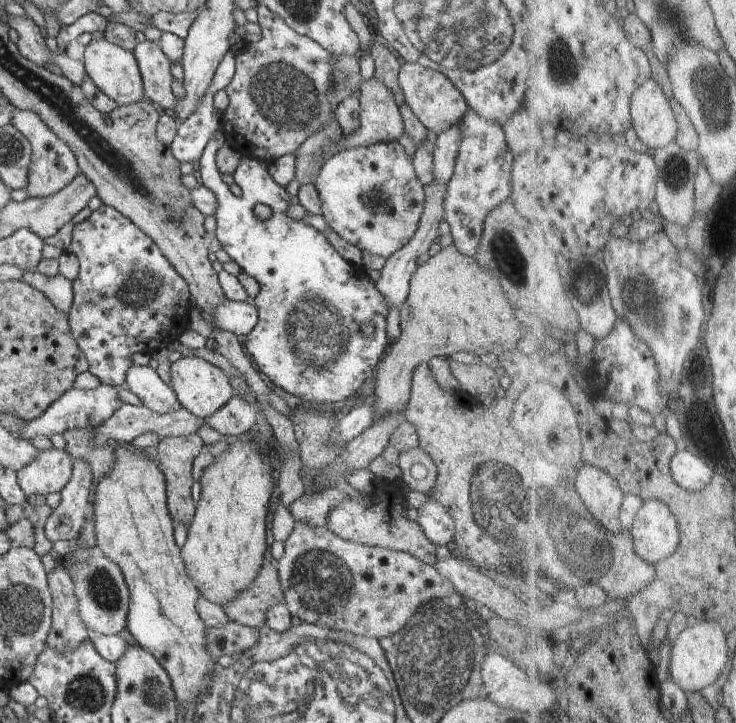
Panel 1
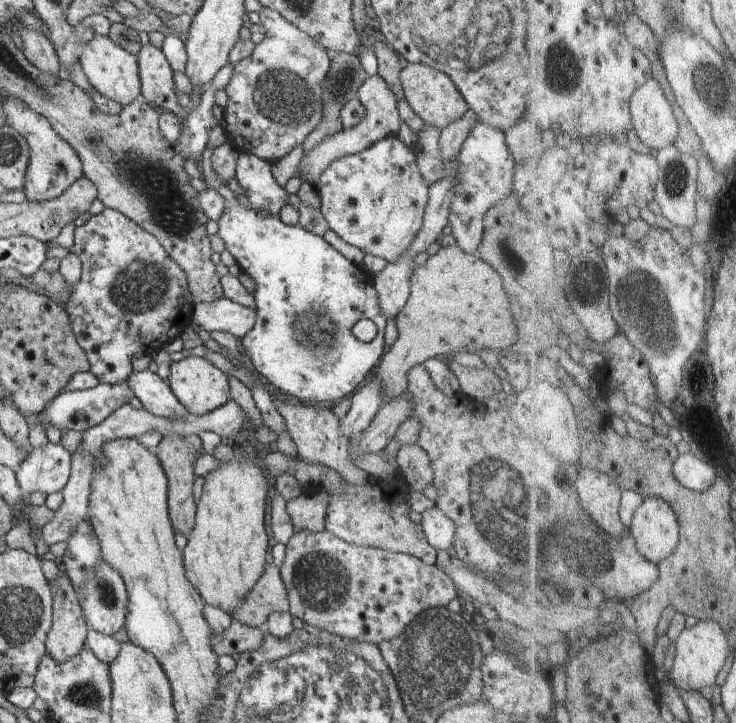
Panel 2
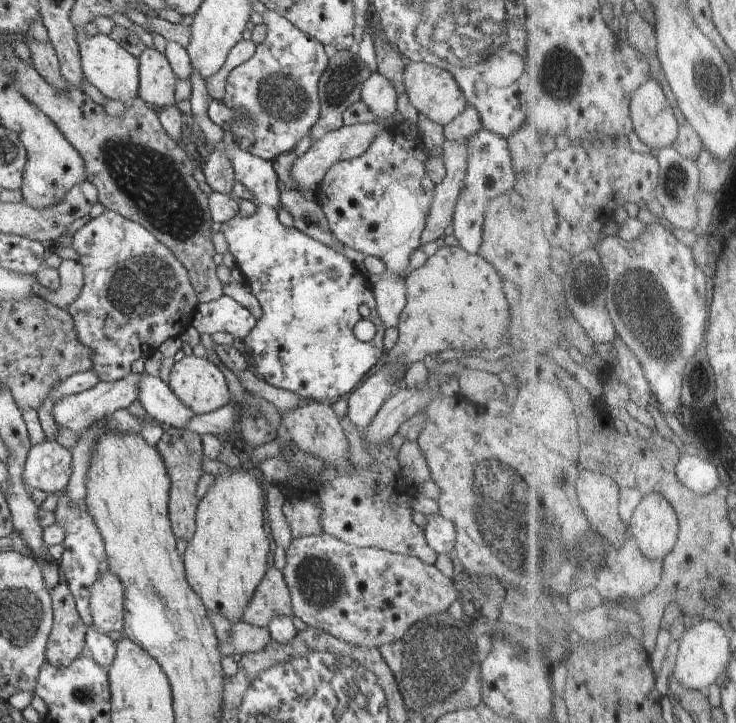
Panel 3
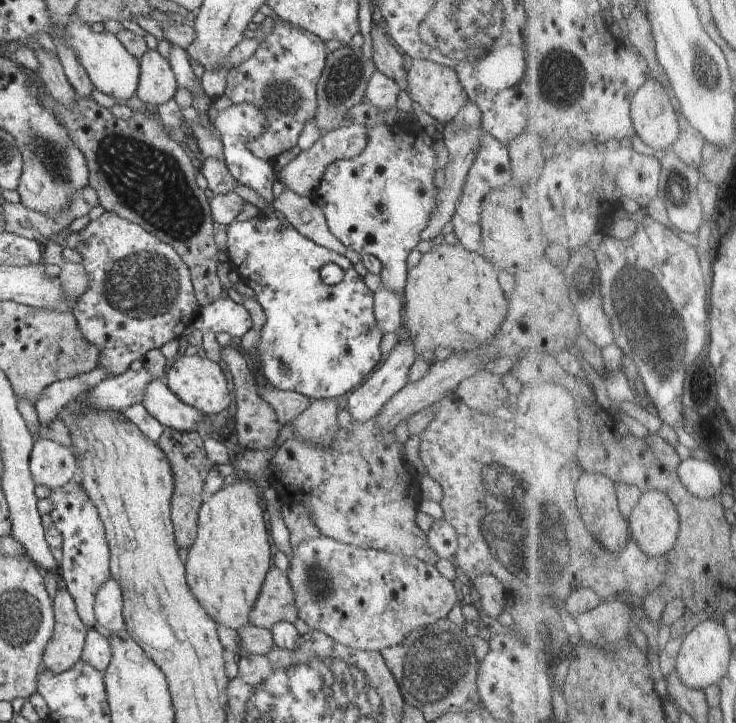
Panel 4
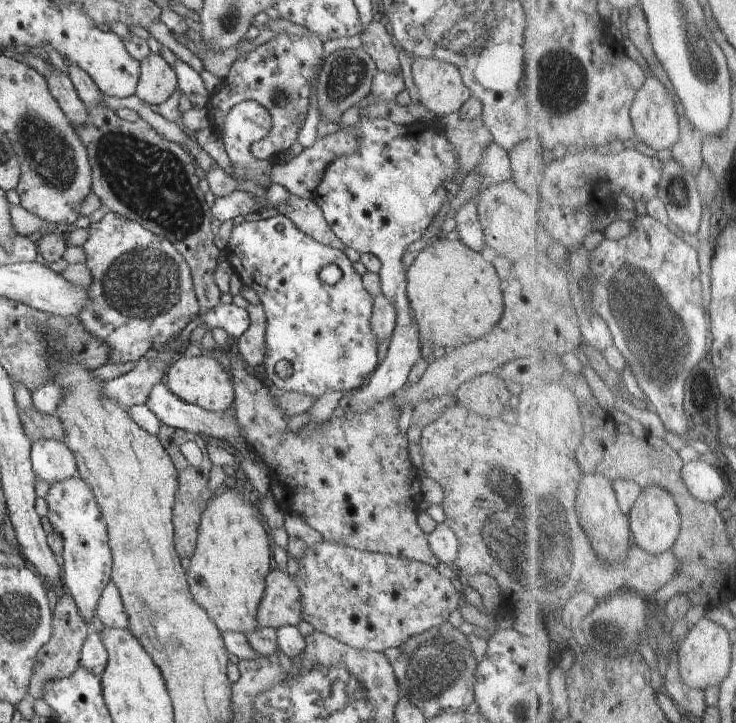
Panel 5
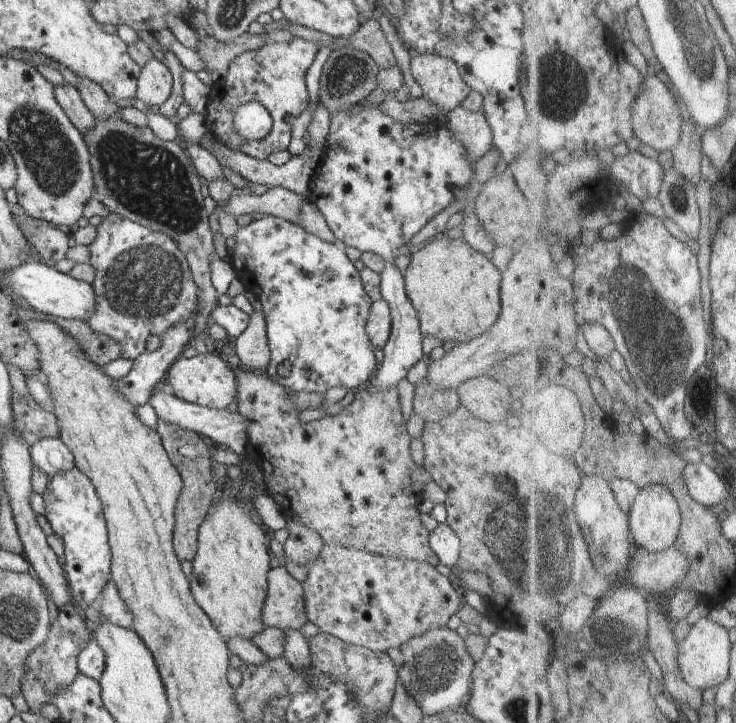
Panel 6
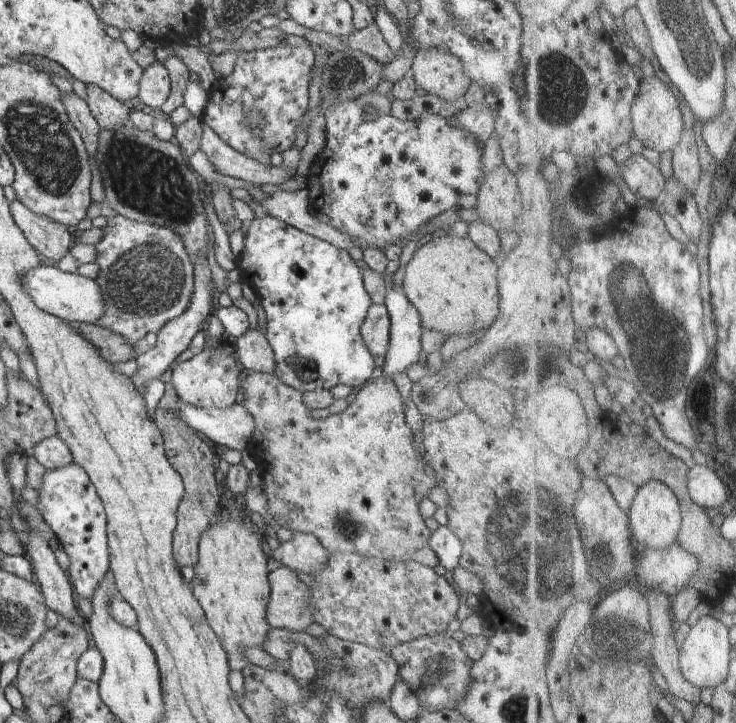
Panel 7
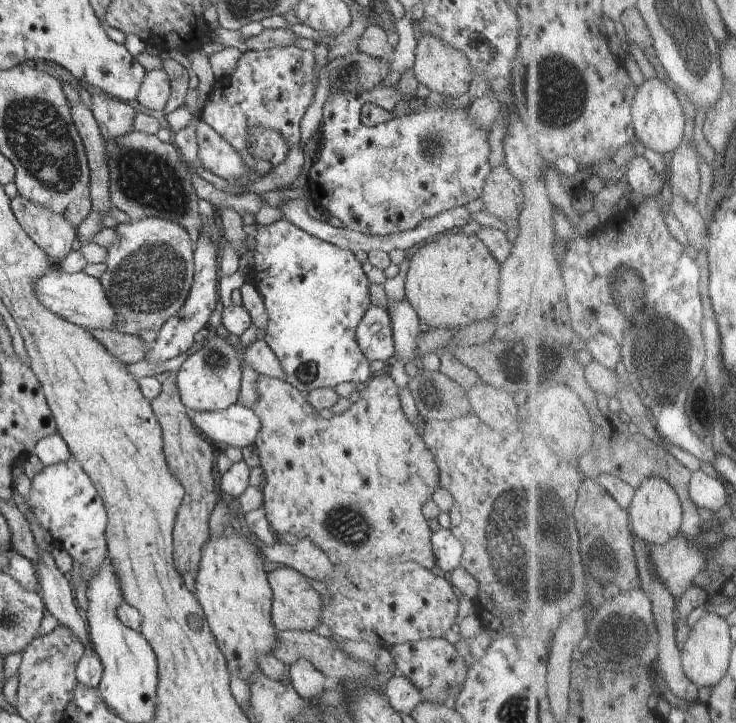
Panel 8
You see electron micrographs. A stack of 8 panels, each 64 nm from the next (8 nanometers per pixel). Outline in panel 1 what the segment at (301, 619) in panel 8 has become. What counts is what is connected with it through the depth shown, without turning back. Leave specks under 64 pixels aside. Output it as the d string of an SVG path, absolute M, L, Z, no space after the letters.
M265 560L258 576L234 600L223 606L230 621L258 628L267 622L266 613L274 604L285 604L275 561Z

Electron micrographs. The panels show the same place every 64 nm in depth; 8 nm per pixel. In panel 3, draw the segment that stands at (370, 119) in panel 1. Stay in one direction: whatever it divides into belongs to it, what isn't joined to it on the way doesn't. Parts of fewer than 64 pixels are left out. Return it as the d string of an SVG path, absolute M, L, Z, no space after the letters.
M378 72L372 73L366 79L366 82L363 82L361 100L376 116L376 121L358 123L356 125L343 125L334 131L327 132L322 138L313 143L301 158L296 158L293 161L289 168L289 174L296 184L296 190L298 192L308 192L308 190L315 192L332 164L359 157L382 130L387 129L387 126L395 122L394 112L397 110L397 95L396 88L385 76Z

